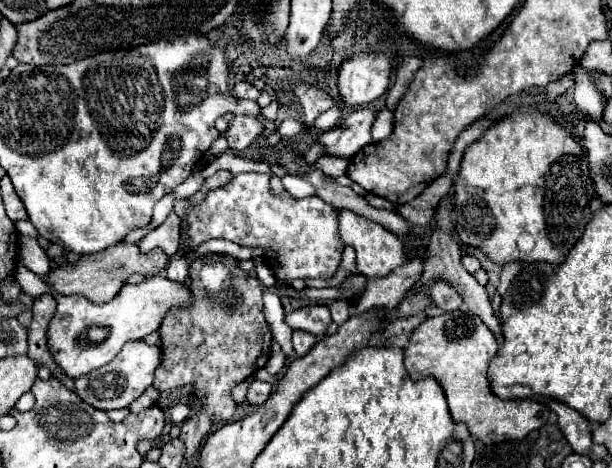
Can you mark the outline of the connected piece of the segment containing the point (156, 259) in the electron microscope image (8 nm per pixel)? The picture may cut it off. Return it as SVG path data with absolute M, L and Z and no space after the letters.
M115 244L103 252L81 256L75 264L51 268L43 276L43 280L57 294L83 296L93 304L103 304L103 302L109 302L111 298L117 296L117 292L123 286L123 278L127 278L129 272L139 272L143 276L157 276L157 274L163 274L163 268L167 266L167 262L169 262L169 258L161 248L155 248L147 254L143 254L139 250L139 246L135 246L135 244Z

